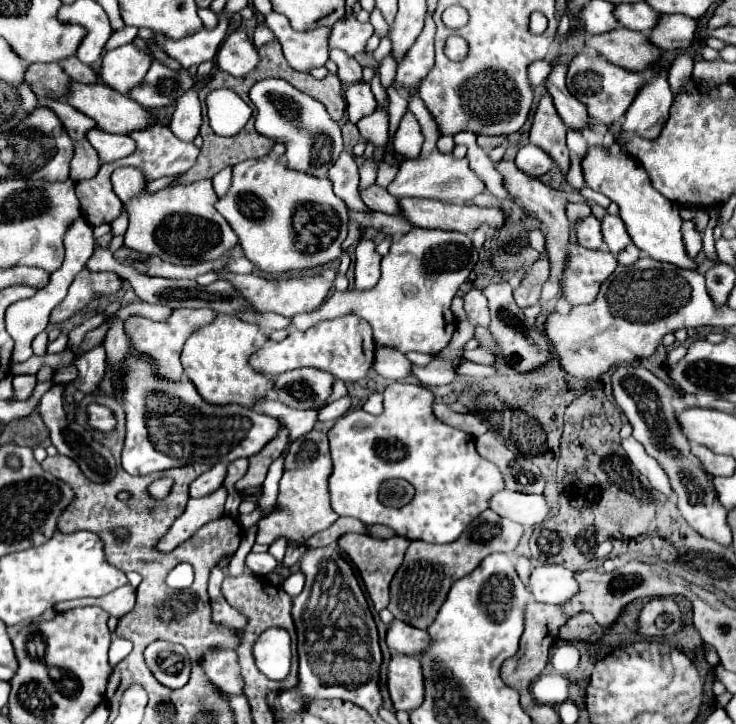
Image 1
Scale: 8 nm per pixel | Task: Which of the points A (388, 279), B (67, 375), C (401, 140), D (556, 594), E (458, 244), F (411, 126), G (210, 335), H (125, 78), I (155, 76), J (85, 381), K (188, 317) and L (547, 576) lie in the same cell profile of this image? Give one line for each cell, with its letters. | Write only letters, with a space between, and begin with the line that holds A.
A E
B
C F
D L
G
H
I
J
K

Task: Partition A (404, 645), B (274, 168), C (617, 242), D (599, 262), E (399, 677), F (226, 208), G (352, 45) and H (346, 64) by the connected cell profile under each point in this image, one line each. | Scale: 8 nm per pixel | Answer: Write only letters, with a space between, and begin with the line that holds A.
A
B F
C
D
E
G
H

